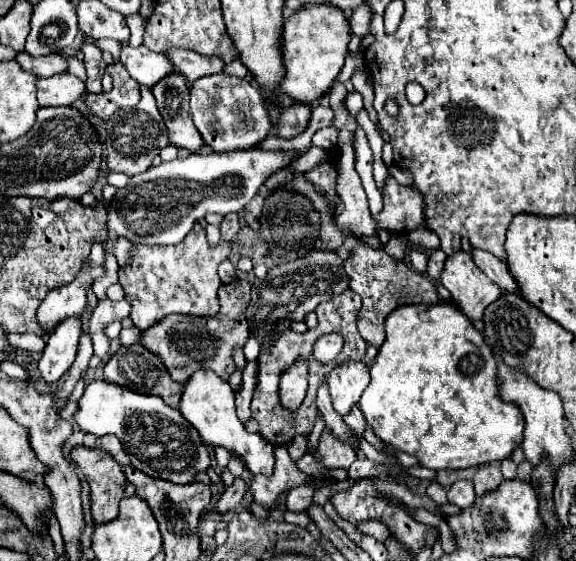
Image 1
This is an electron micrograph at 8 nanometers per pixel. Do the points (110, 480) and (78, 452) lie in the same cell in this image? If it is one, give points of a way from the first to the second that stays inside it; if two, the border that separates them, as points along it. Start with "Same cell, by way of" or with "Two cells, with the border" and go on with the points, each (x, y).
Same cell, by way of (92, 471)

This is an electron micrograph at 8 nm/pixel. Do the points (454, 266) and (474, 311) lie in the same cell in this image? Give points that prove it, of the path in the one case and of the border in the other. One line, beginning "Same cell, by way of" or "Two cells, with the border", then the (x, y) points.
Same cell, by way of (461, 281)

